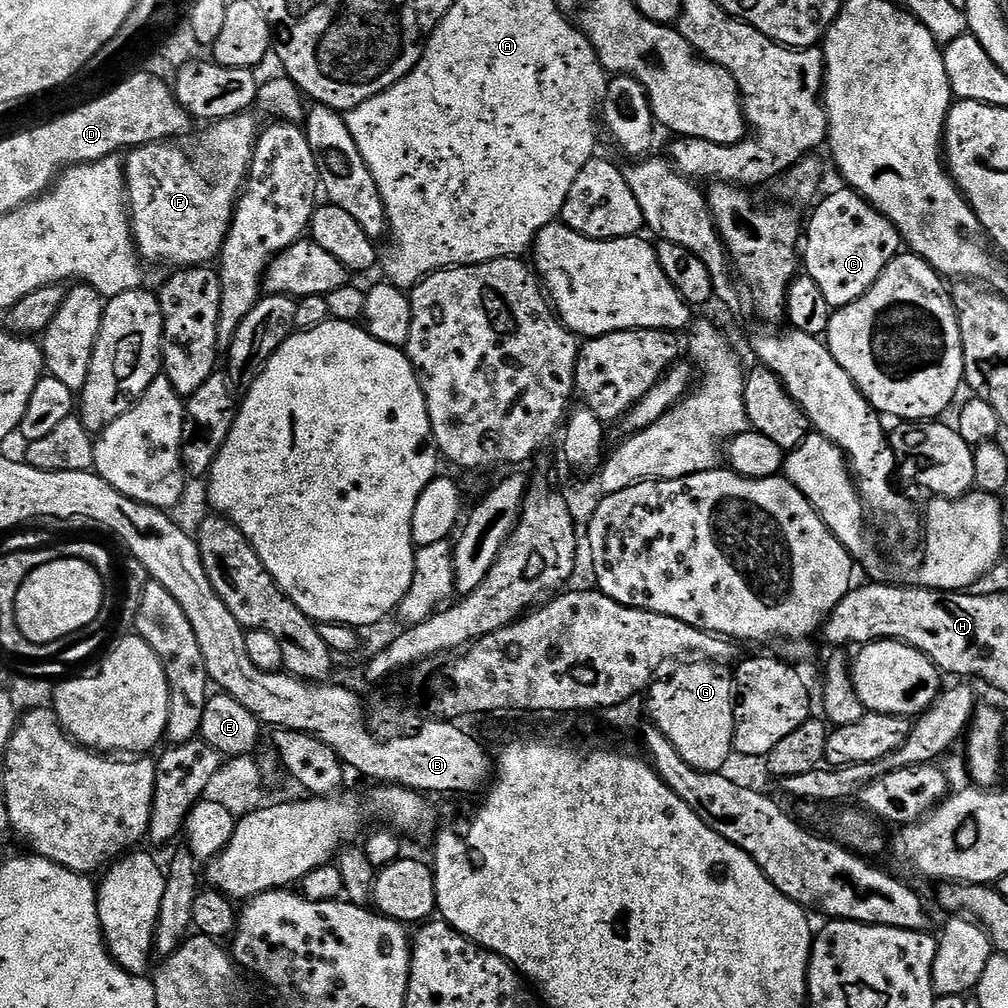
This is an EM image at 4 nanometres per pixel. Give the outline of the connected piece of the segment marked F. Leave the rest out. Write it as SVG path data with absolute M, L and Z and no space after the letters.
M241 114L230 120L218 120L200 144L216 156L216 176L208 177L194 161L188 157L186 149L180 142L157 142L139 145L127 153L124 164L124 182L126 199L130 205L132 235L134 243L143 259L157 260L160 264L173 264L173 269L198 268L208 266L219 257L226 234L232 225L232 218L242 189L250 176L252 155L258 139L257 117L252 114Z

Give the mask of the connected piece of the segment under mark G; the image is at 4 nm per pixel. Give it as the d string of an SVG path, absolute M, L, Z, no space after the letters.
M688 663L680 666L685 668L677 667L677 672L669 680L657 679L647 689L648 712L652 715L649 717L651 723L662 730L666 738L670 738L678 754L690 766L694 766L699 772L720 772L728 755L733 755L734 752L734 680L729 673L727 676L720 669L723 667L719 663Z

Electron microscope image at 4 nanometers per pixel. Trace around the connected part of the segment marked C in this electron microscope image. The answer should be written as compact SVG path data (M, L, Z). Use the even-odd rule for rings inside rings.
M851 188L841 189L828 197L825 195L811 209L812 217L806 220L806 239L802 244L803 271L818 282L833 310L862 298L902 248L896 228L877 208L867 204Z

